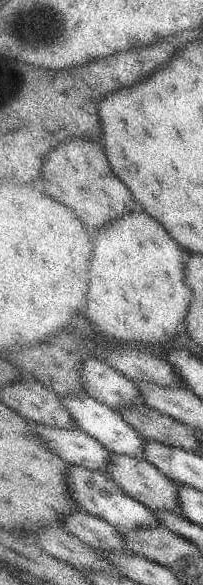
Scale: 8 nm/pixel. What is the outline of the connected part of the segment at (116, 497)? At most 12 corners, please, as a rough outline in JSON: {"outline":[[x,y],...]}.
{"outline":[[73,465],[79,509],[127,529],[161,525],[107,473]]}

